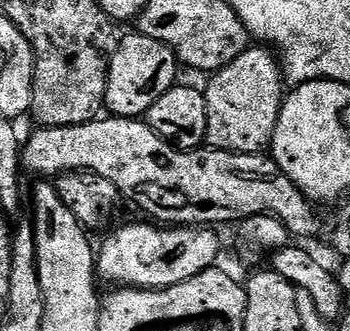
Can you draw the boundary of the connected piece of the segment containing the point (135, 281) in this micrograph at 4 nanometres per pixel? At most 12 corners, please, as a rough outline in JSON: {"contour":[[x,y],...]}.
{"contour":[[140,222],[96,254],[118,288],[163,290],[211,269],[210,228]]}

